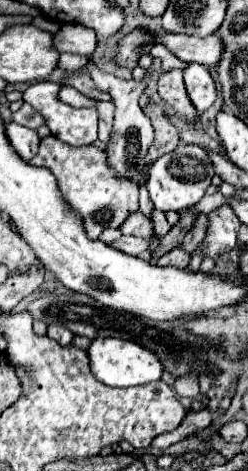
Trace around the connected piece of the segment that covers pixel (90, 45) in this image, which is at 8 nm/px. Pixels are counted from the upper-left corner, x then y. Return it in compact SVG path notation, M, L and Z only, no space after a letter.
M62 25L58 33L52 35L54 47L66 53L78 53L90 57L96 51L96 33L82 25Z

